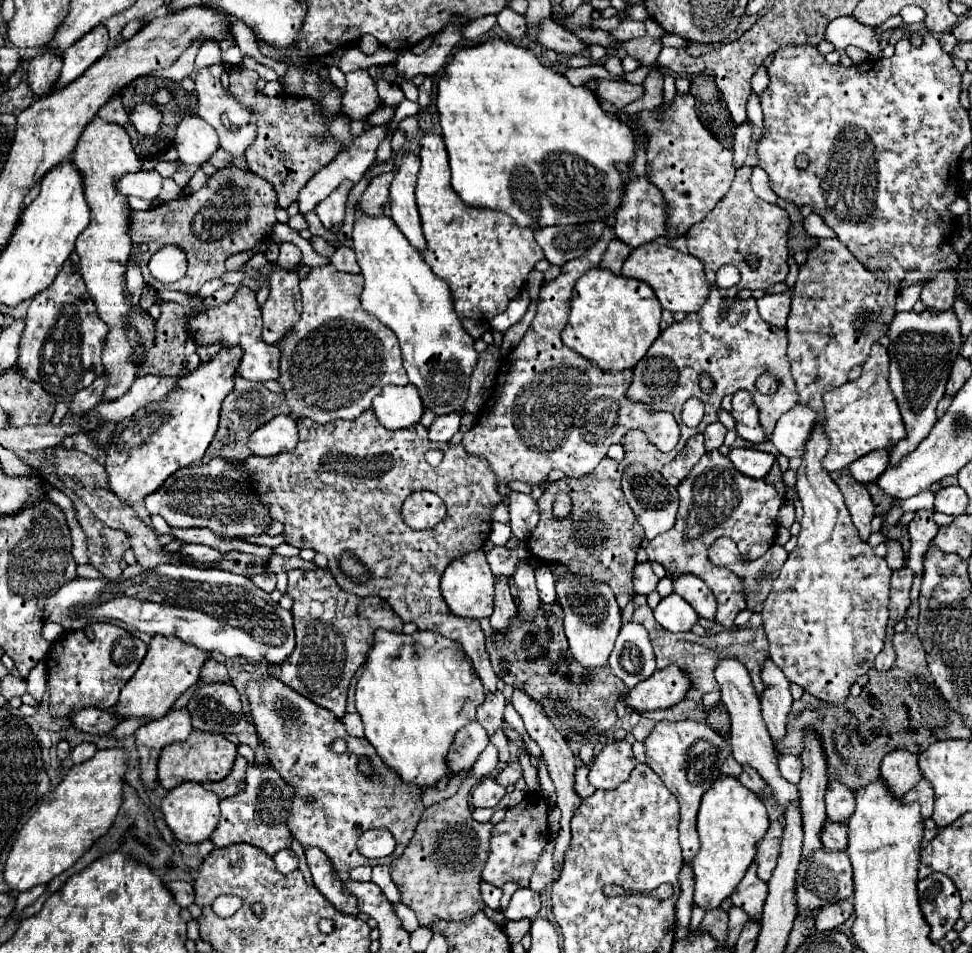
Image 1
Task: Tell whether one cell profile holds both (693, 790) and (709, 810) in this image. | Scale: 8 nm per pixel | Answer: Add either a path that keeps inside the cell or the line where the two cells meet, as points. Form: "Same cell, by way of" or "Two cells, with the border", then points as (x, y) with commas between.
Two cells, with the border (691, 865), (694, 857), (699, 853), (701, 845), (697, 830), (697, 818), (702, 797), (704, 797), (708, 789), (712, 788), (712, 785), (721, 774)

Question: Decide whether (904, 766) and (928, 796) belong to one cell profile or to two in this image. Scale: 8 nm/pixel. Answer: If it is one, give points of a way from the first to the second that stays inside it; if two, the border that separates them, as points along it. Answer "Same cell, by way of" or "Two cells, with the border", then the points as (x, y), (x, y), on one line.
Two cells, with the border (901, 800), (904, 798), (904, 795), (908, 793), (908, 791), (910, 791), (910, 789), (912, 789), (914, 785), (917, 785), (923, 778)

